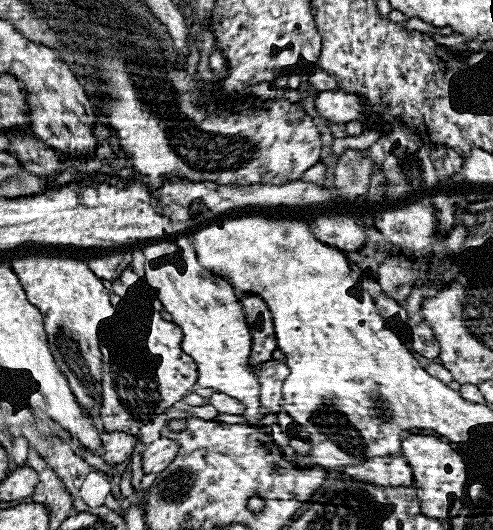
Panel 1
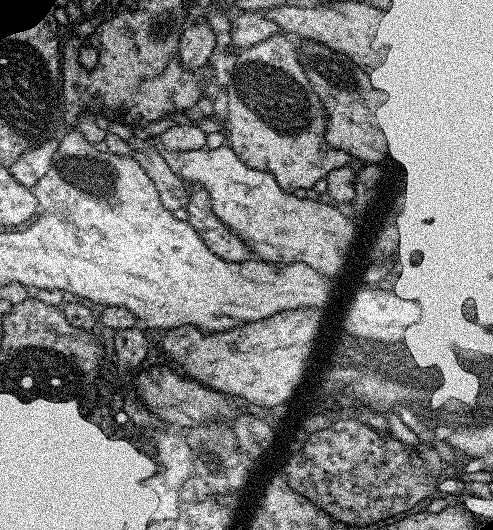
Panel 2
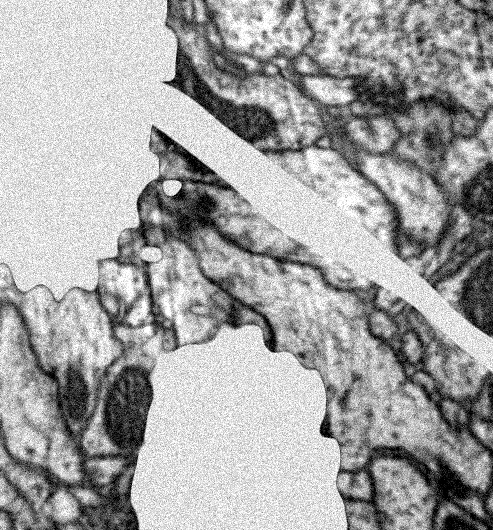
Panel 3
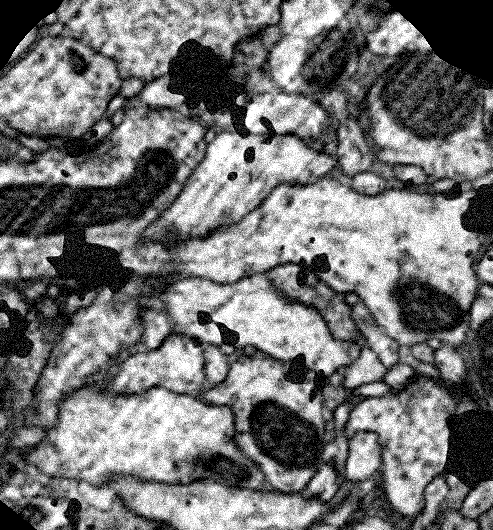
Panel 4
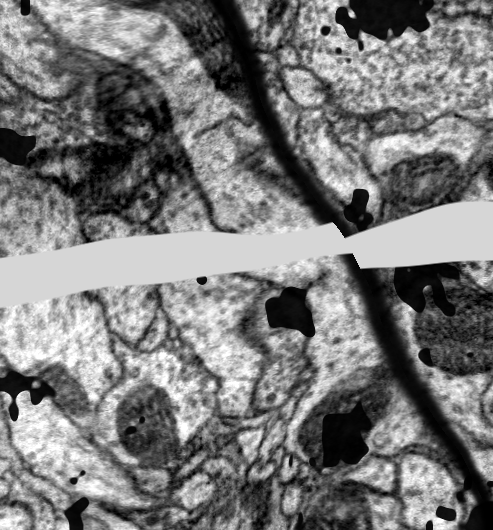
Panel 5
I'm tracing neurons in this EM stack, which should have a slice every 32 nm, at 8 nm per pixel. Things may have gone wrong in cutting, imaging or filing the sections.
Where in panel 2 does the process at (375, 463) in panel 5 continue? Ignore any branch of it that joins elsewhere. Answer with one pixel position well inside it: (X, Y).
(26, 169)

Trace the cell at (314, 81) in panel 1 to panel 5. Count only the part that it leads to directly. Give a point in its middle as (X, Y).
(288, 56)

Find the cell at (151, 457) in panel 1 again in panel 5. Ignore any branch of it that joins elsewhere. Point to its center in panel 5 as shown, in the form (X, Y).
(200, 488)

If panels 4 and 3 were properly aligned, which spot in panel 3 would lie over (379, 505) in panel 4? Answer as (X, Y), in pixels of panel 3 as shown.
(131, 521)

